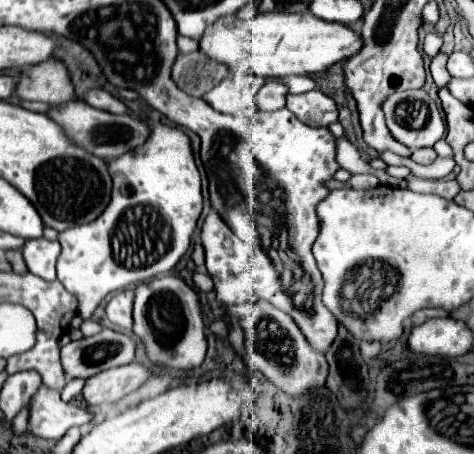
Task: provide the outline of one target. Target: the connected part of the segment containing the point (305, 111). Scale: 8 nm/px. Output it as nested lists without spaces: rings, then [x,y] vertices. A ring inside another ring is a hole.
[[[318,88],[304,94],[288,94],[286,108],[308,126],[328,126],[338,120],[334,100]]]

